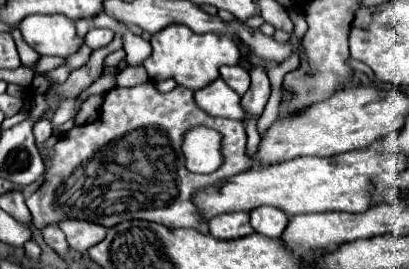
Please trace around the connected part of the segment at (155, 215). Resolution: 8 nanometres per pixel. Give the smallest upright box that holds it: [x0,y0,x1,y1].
[34,81,252,233]

